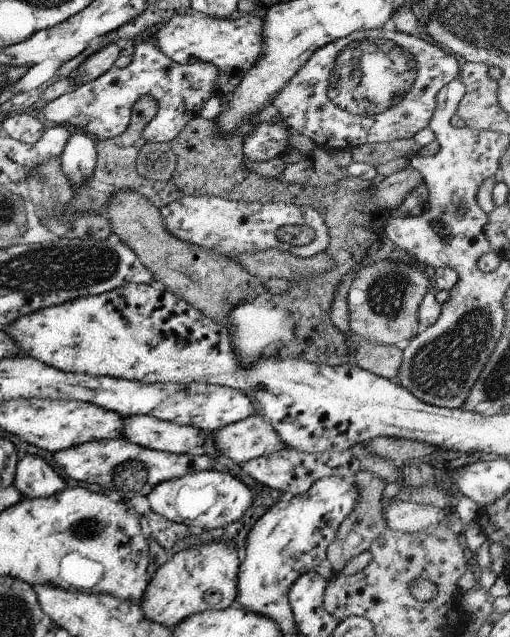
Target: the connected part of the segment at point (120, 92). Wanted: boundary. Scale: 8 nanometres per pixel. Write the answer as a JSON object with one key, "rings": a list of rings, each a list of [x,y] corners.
{"rings":[[[147,37],[144,42],[134,46],[128,65],[123,68],[112,66],[91,82],[42,103],[37,109],[38,117],[72,131],[84,132],[94,140],[105,140],[120,135],[127,128],[129,106],[141,97],[148,96],[156,102],[157,110],[144,126],[142,137],[146,142],[169,142],[190,119],[199,115],[201,105],[216,95],[218,71],[208,62],[177,64]]]}

